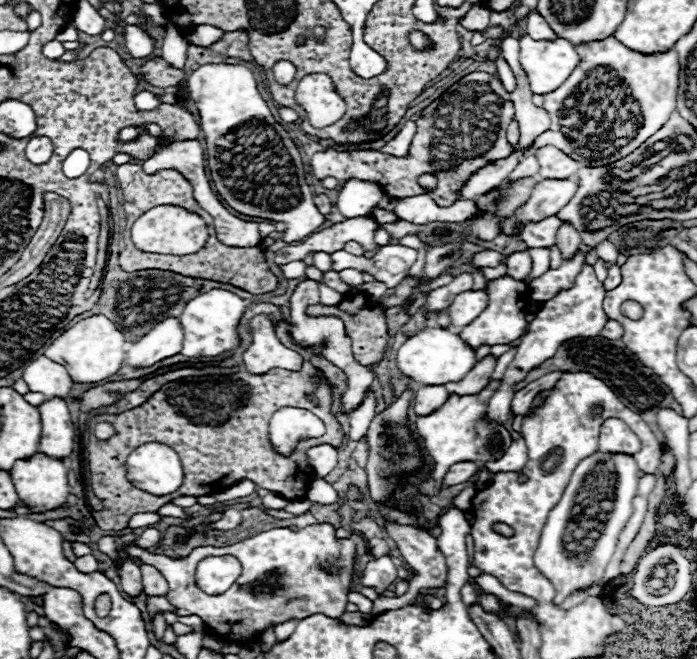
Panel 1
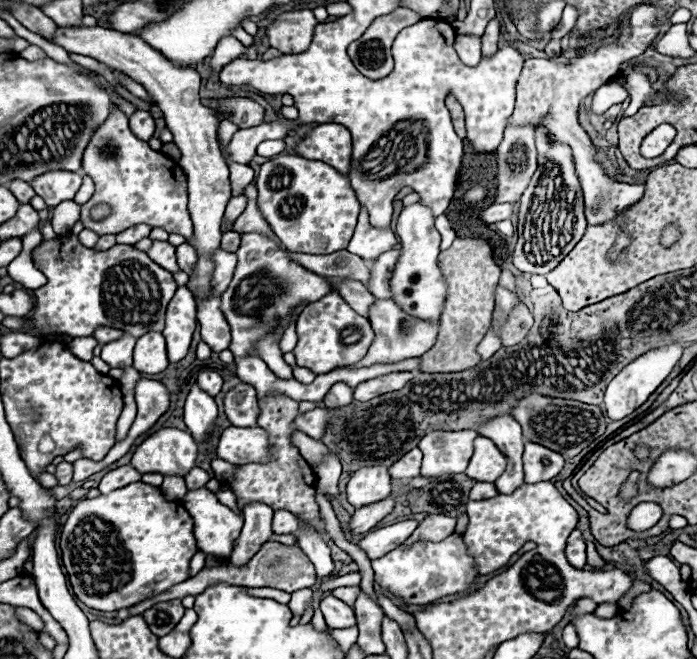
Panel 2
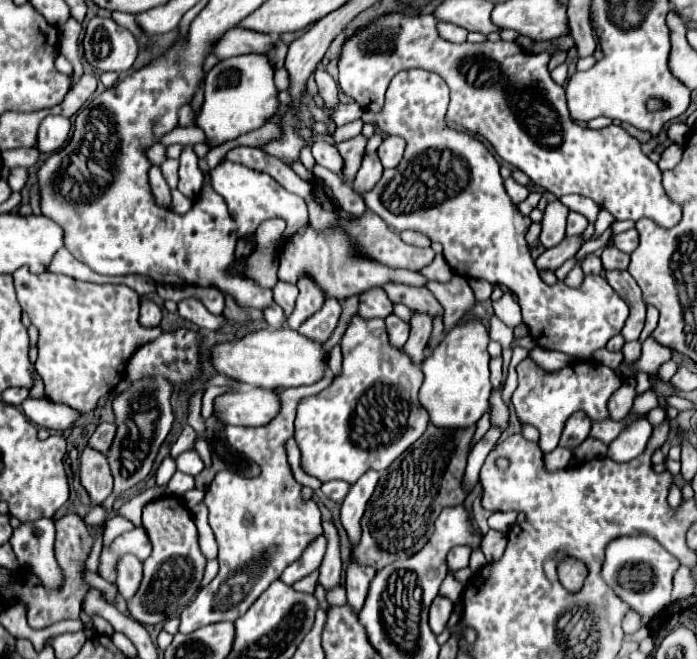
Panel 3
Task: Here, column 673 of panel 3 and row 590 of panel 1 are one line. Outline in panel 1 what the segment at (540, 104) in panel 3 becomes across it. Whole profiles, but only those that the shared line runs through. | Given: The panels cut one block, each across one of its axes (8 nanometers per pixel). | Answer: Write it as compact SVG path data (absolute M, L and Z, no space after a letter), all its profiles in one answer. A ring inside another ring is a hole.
M226 554L226 556L206 556L198 562L196 568L196 586L214 596L224 594L240 576L240 562Z

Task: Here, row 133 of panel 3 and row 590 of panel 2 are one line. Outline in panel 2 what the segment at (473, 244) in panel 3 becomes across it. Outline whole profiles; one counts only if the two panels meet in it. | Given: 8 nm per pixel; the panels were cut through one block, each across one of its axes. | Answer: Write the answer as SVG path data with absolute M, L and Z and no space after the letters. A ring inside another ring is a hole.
M452 534L446 540L434 542L416 542L412 548L404 544L392 550L390 554L382 556L380 560L372 560L375 581L386 592L406 598L408 604L426 606L444 596L468 592L478 578L474 568L474 560L466 554L466 544L462 542L460 534Z

